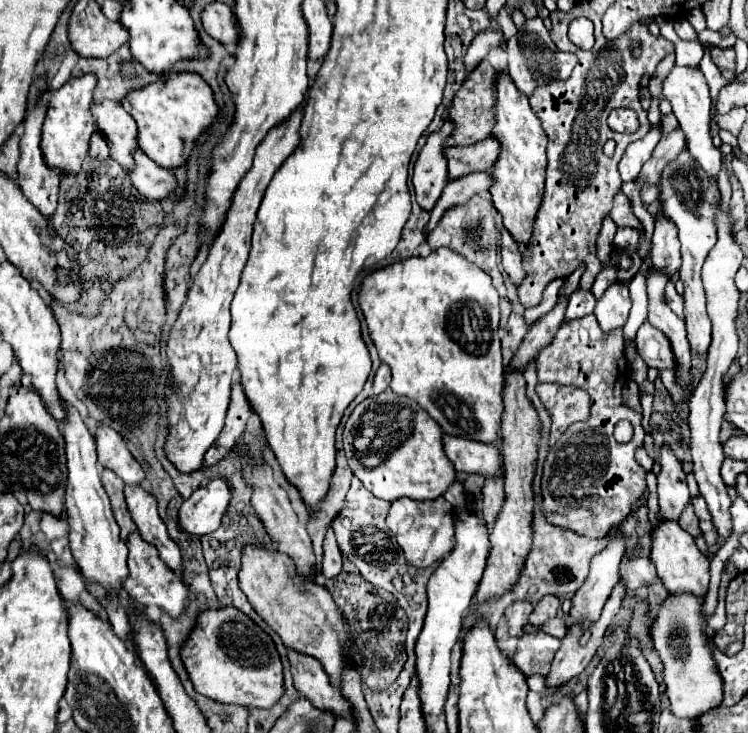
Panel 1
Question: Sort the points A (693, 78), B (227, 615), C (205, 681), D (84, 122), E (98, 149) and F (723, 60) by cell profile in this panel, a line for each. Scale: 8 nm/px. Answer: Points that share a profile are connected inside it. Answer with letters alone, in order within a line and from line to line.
A
B C
D
E
F

